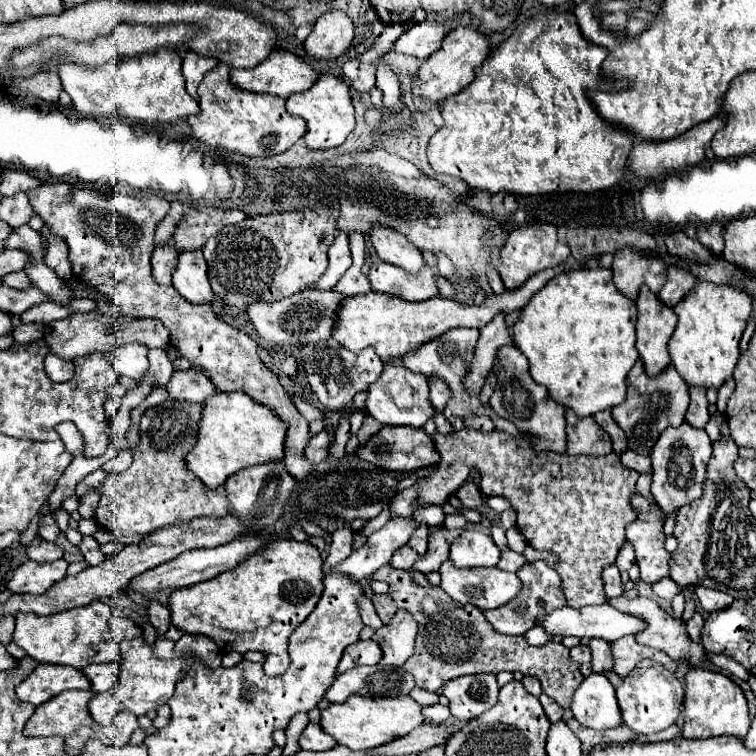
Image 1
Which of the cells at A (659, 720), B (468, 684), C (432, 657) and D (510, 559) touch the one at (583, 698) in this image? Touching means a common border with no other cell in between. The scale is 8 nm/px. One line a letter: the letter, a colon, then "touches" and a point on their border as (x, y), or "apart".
A: touches (619, 706)
B: apart
C: touches (574, 692)
D: apart

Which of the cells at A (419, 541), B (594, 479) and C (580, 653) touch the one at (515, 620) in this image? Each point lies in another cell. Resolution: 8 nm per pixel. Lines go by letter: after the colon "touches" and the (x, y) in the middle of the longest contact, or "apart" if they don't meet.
A: apart
B: touches (560, 586)
C: apart

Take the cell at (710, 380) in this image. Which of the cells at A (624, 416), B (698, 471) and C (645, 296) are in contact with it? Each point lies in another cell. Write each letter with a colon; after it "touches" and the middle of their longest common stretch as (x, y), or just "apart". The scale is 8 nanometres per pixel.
A: touches (679, 373)
B: apart
C: touches (672, 334)

